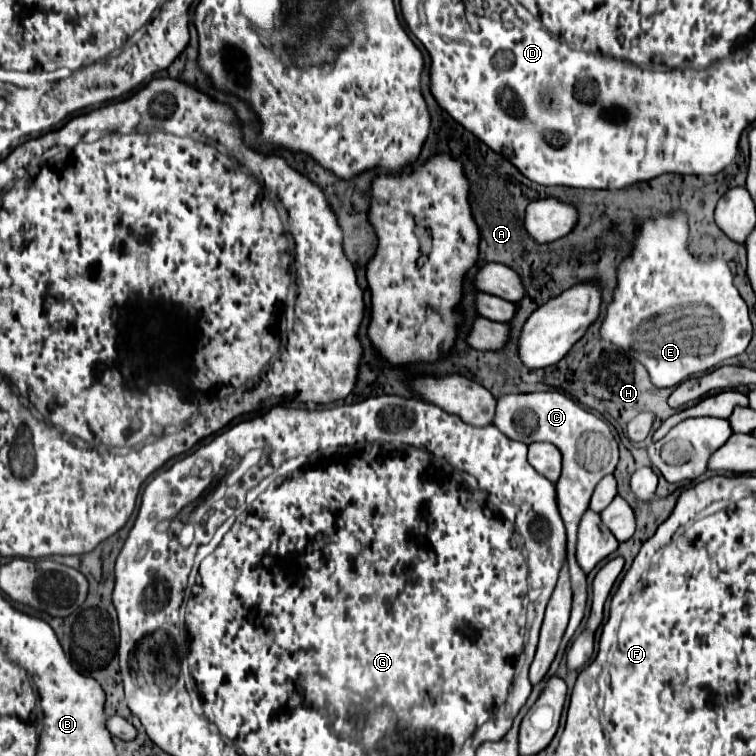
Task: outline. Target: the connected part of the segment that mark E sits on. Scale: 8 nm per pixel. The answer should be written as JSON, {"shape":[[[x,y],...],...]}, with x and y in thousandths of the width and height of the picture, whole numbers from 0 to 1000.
{"shape":[[[896,279],[893,284],[869,284],[866,290],[848,292],[840,329],[819,351],[819,377],[795,430],[795,446],[827,462],[832,472],[851,478],[861,496],[861,504],[869,512],[893,512],[911,499],[935,493],[948,480],[964,472],[980,470],[988,462],[996,443],[991,409],[970,377],[967,356],[954,343],[940,343],[933,348],[919,343],[909,332],[909,311],[909,287],[901,279]]]}

